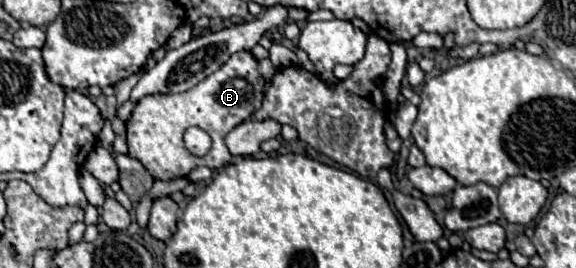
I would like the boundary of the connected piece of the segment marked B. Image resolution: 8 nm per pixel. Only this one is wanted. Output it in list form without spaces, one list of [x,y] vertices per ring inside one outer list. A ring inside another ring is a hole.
[[[250,51],[234,53],[218,71],[208,75],[196,87],[184,93],[172,95],[146,95],[136,103],[128,131],[128,155],[138,159],[154,179],[170,181],[186,177],[194,167],[206,165],[210,169],[222,169],[230,163],[232,155],[224,143],[228,131],[242,121],[250,119],[260,109],[264,97],[264,77],[258,73],[258,63]],[[198,125],[212,137],[212,149],[204,157],[194,157],[186,151],[182,135],[188,127]]]

